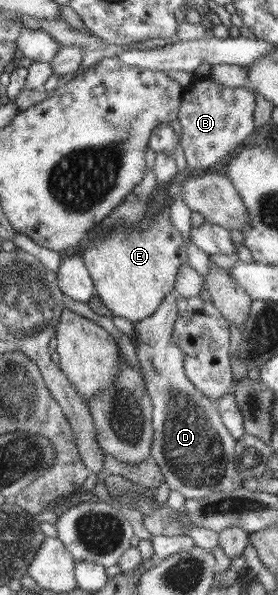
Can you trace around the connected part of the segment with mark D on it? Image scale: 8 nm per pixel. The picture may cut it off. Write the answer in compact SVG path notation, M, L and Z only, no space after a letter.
M178 295L165 297L157 311L134 323L138 359L144 372L147 393L151 396L153 445L150 457L165 476L165 483L187 500L231 493L242 487L235 467L235 441L225 427L215 404L191 383L184 369L182 352L171 339L177 319Z

